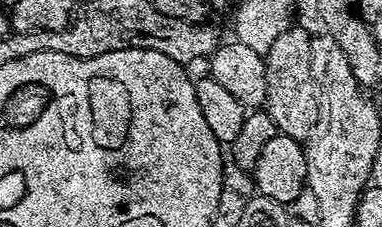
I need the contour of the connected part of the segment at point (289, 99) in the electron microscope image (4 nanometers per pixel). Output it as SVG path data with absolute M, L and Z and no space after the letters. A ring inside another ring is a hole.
M290 26L271 42L269 51L264 53L267 70L267 98L263 105L274 120L278 133L302 142L309 139L311 130L319 119L319 97L317 87L311 78L311 42L313 36L305 28Z

